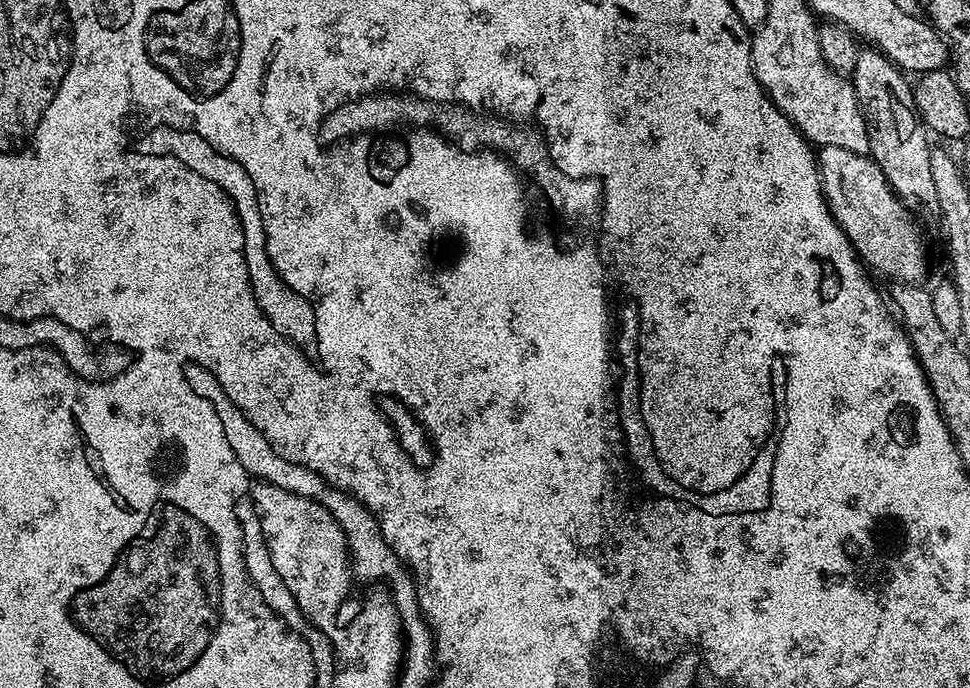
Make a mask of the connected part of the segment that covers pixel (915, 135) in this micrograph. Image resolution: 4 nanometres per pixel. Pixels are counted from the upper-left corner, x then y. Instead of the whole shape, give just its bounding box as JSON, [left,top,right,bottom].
[850,46,936,205]

